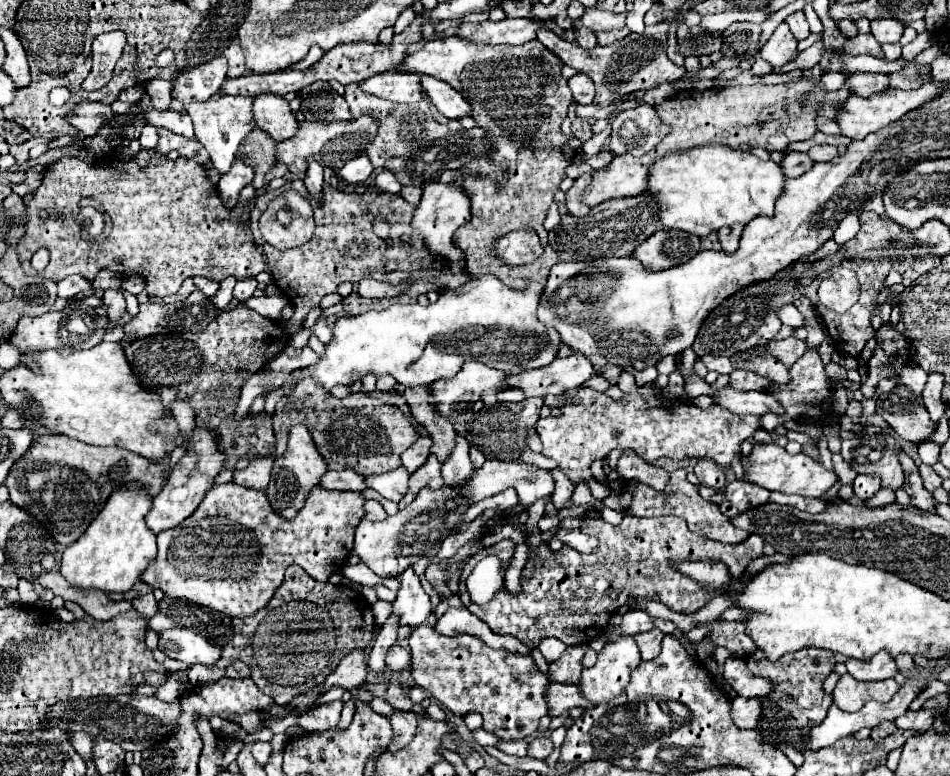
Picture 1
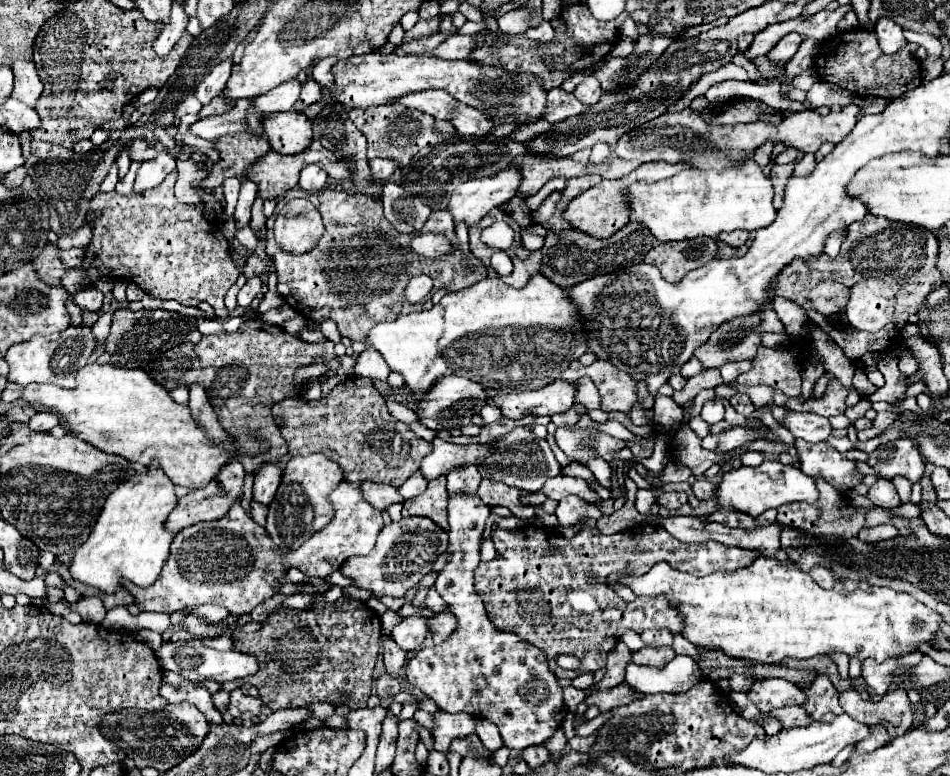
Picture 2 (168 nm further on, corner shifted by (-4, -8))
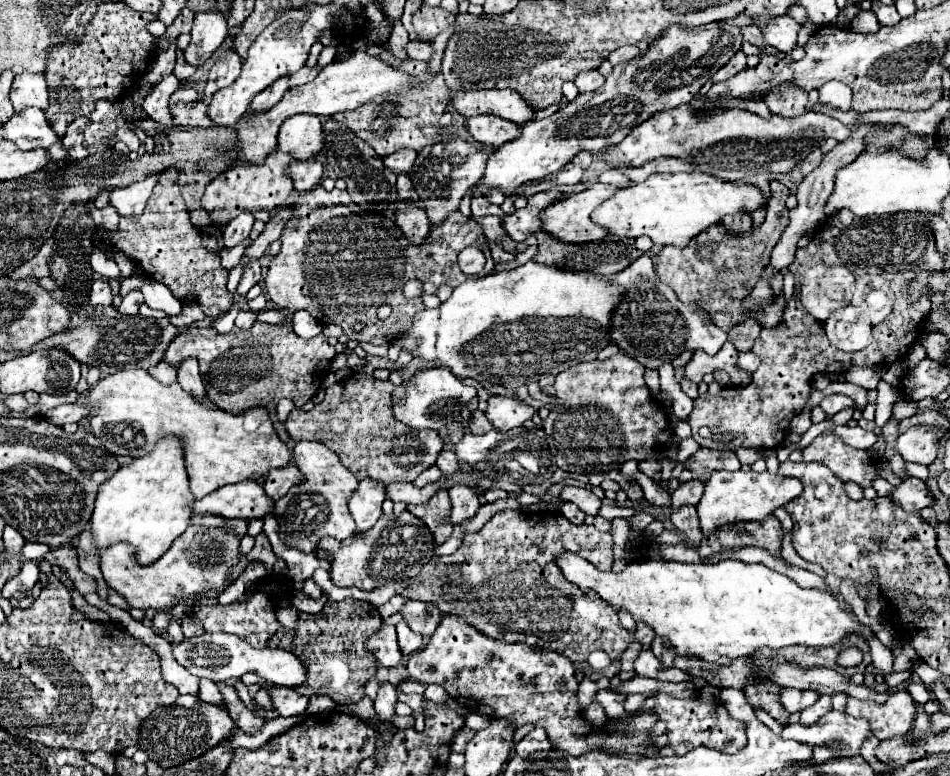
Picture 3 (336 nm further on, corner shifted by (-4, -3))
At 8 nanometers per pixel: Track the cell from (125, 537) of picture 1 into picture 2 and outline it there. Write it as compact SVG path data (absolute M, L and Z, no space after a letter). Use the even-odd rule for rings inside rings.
M156 461L146 473L136 473L126 483L120 483L120 487L108 495L90 537L78 547L70 565L72 577L106 593L120 587L122 579L140 587L150 587L160 575L160 569L168 559L170 543L176 535L164 529L164 521L176 507L176 501L174 483L170 483Z

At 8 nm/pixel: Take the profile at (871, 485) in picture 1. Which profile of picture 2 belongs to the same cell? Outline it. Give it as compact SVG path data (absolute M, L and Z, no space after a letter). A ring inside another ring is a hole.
M878 479L872 487L870 487L870 493L868 493L868 499L876 505L876 507L882 507L882 509L894 509L894 507L900 507L902 501L892 485L892 481L888 479Z

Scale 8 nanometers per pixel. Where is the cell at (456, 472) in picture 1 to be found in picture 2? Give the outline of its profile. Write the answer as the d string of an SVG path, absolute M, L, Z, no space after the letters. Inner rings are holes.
M454 495L448 503L450 559L438 573L436 591L456 615L458 627L442 645L418 651L406 665L408 681L426 697L434 699L442 711L470 713L498 725L502 741L514 751L540 745L560 729L566 707L562 687L548 669L542 649L524 643L518 635L498 631L484 611L484 603L474 589L474 569L480 563L480 539L490 517L490 509L478 495Z

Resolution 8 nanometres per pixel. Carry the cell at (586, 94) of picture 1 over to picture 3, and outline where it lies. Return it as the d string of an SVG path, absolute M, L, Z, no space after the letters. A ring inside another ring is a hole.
M588 70L576 76L576 86L580 92L592 92L604 84L604 76L598 70Z

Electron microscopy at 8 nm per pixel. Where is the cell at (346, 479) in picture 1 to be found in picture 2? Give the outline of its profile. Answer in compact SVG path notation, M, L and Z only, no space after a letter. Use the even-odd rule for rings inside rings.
M360 483L360 489L364 491L362 495L376 507L376 509L386 509L390 507L392 503L404 503L402 501L402 495L398 495L398 489L396 487L390 487L390 485L382 485L382 483Z

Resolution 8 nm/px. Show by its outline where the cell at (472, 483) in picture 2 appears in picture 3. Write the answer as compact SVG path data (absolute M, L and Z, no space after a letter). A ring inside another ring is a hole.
M458 484L458 486L452 486L448 492L450 492L450 500L452 500L450 518L454 524L460 524L462 520L474 516L476 510L480 508L478 492L474 488L470 488L466 484Z

